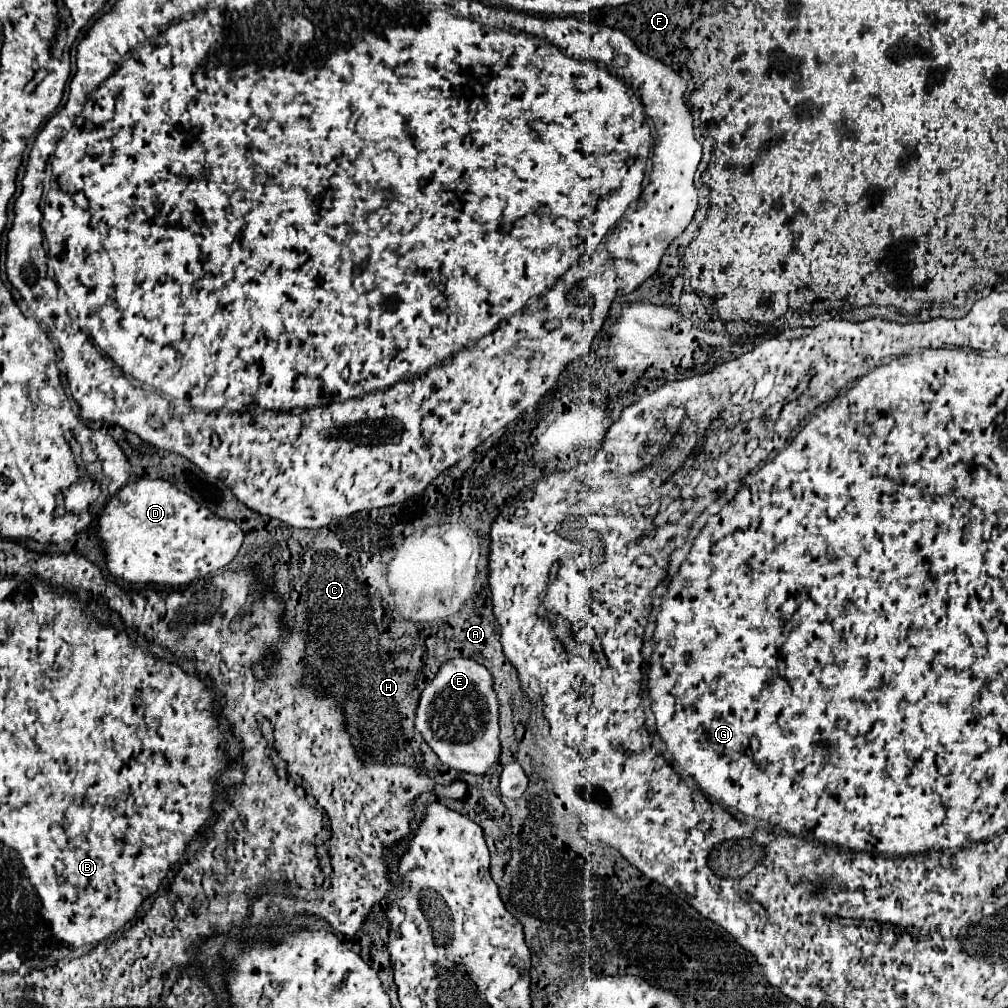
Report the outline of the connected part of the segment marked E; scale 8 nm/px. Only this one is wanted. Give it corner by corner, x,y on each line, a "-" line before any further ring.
452,659
440,667
420,697
416,727
444,765
472,775
486,773
500,757
498,697
492,673
474,659

